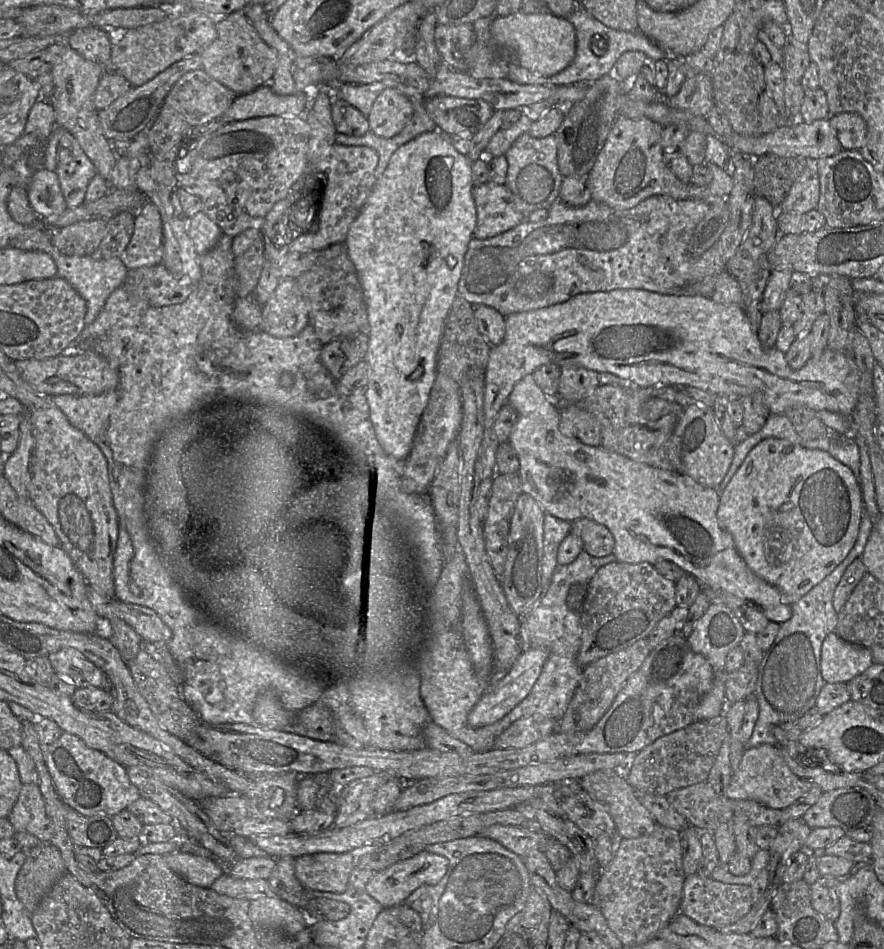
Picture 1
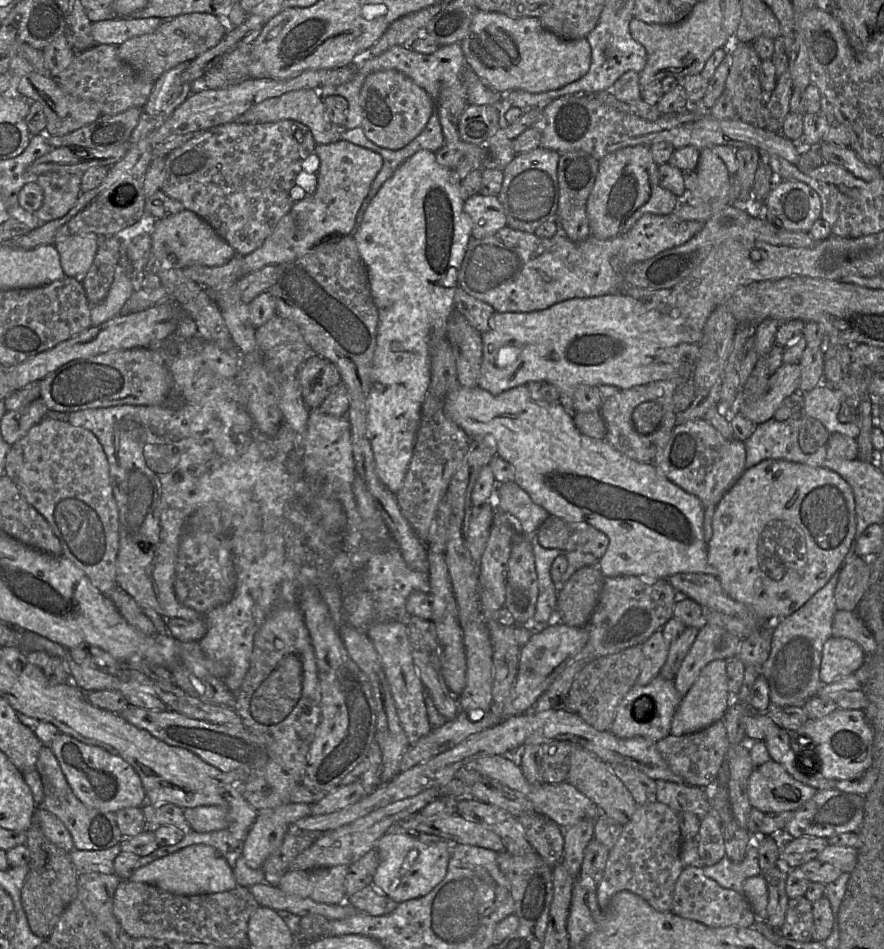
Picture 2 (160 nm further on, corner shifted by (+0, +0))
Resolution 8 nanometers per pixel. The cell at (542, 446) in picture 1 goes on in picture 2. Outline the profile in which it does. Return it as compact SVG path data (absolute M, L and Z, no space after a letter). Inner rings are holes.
M458 385L448 394L444 411L471 439L492 435L497 444L496 454L514 468L513 482L550 516L586 522L608 537L608 548L598 562L605 578L639 576L647 580L667 580L683 572L716 576L715 569L708 563L708 545L703 529L705 508L700 499L668 480L653 462L638 462L616 450L606 440L581 434L573 422L572 414L561 402L538 403L531 398L527 385L514 387L498 395L492 395L480 387Z

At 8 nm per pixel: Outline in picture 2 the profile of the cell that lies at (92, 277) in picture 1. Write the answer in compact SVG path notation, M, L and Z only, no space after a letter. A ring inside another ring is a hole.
M117 269L113 282L105 299L90 305L91 326L100 325L120 314L124 303L131 297L135 289L135 280Z

